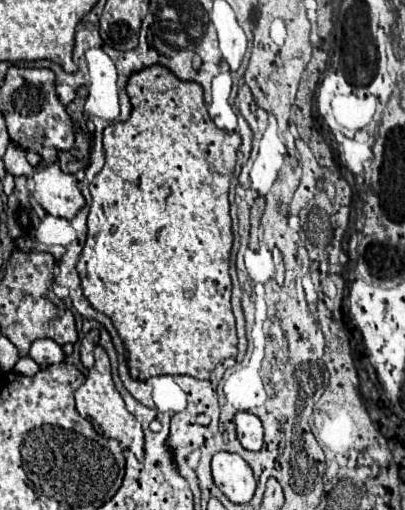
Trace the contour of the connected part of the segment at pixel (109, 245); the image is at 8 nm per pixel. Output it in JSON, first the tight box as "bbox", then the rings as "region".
{"bbox":[77,65,241,381],"region":[[[153,65],[149,69],[141,69],[141,73],[133,73],[127,83],[127,95],[133,105],[131,117],[125,123],[113,123],[105,127],[103,131],[105,165],[89,185],[91,197],[93,197],[89,219],[87,219],[89,231],[87,231],[87,241],[85,241],[85,247],[77,263],[83,295],[87,297],[93,309],[105,313],[113,321],[127,349],[127,365],[129,365],[129,373],[133,379],[147,381],[157,375],[189,375],[195,379],[209,379],[211,371],[215,369],[219,361],[237,355],[237,335],[235,335],[235,317],[231,311],[231,277],[229,277],[229,255],[231,255],[233,231],[231,231],[227,193],[229,193],[241,137],[215,127],[215,123],[211,121],[207,113],[207,105],[203,101],[203,89],[199,83],[181,81],[169,69],[161,65]]]}

